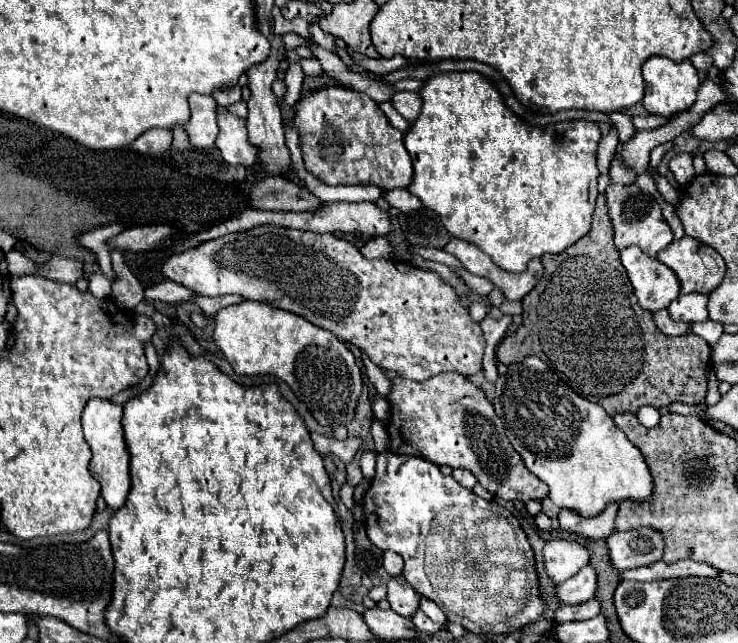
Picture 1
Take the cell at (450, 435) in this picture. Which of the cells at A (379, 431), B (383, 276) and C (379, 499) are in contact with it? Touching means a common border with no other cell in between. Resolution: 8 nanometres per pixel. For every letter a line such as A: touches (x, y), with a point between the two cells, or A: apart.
A: touches (387, 436)
B: touches (432, 376)
C: touches (414, 455)

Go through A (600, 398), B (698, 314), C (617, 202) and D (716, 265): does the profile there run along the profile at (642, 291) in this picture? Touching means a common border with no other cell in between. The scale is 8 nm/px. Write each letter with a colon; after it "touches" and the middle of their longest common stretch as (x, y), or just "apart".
A: touches (631, 284)
B: touches (672, 301)
C: touches (640, 249)
D: touches (672, 271)

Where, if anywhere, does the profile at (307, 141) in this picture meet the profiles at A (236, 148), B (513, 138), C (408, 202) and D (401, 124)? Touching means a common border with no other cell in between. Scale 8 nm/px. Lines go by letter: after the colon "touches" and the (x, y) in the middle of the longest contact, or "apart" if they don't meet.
A: apart
B: touches (410, 159)
C: touches (395, 189)
D: touches (388, 119)

